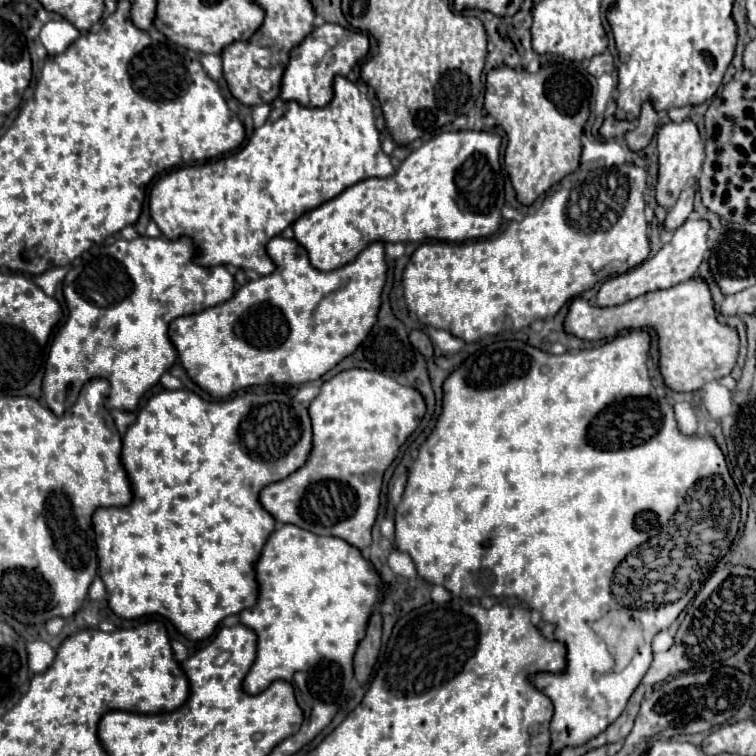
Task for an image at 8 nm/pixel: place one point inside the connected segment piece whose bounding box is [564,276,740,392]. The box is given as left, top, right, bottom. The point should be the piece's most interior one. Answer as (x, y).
(696, 349)

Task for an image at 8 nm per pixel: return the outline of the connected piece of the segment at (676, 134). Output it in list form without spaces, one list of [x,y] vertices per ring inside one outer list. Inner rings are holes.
[[[686,118],[682,122],[668,122],[664,124],[658,134],[658,162],[660,162],[660,172],[658,172],[658,184],[656,184],[656,200],[660,206],[666,210],[672,208],[680,196],[680,192],[686,188],[686,184],[694,178],[698,178],[700,168],[704,164],[704,142],[700,138],[700,132],[696,124]]]

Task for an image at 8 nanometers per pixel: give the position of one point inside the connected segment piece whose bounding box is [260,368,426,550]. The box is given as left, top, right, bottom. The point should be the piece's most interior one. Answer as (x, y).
(360, 418)

